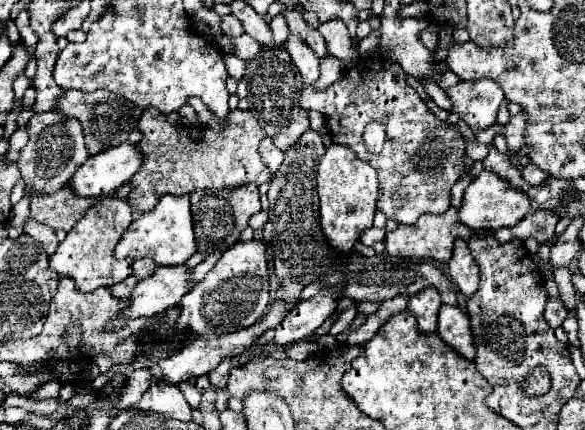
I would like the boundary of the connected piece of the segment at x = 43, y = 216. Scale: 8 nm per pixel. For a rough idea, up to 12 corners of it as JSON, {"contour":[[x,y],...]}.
{"contour":[[64,185],[32,197],[32,219],[70,231],[98,199],[78,199]]}

